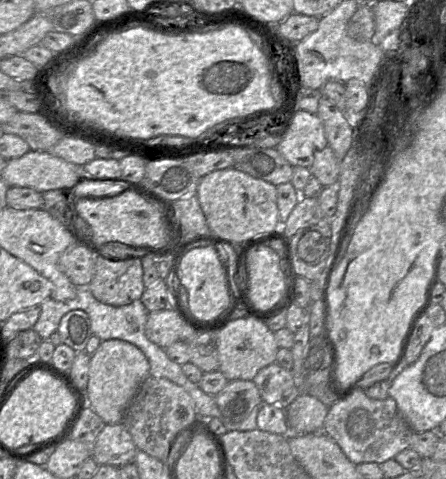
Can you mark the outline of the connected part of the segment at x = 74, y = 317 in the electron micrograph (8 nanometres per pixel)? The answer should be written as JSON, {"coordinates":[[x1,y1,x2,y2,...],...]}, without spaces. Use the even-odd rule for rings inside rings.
{"coordinates":[[83,310,67,312,60,320,57,331,62,343,76,352,84,352,89,339,93,336,89,316]]}

